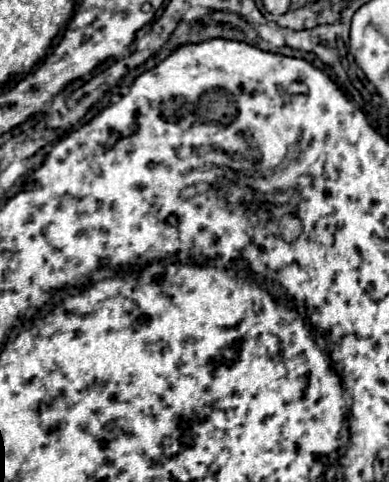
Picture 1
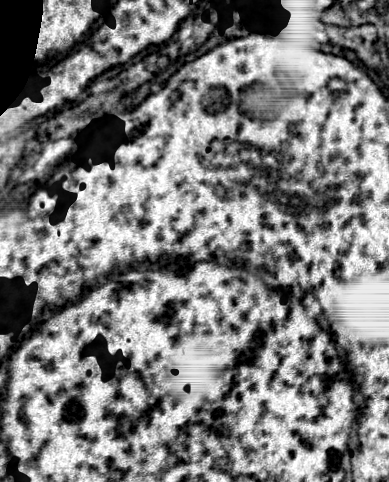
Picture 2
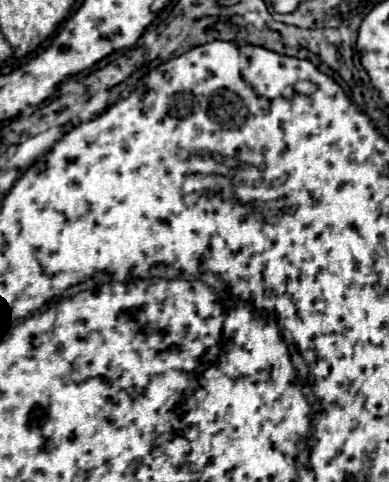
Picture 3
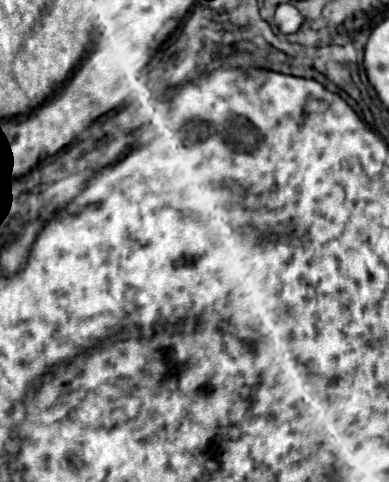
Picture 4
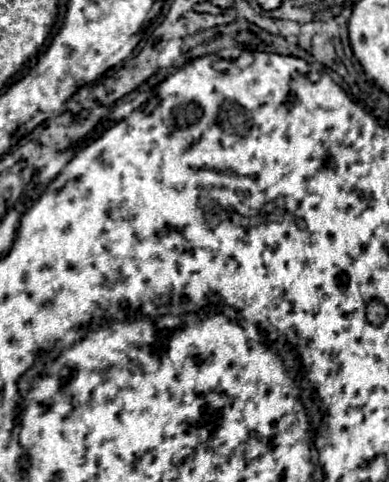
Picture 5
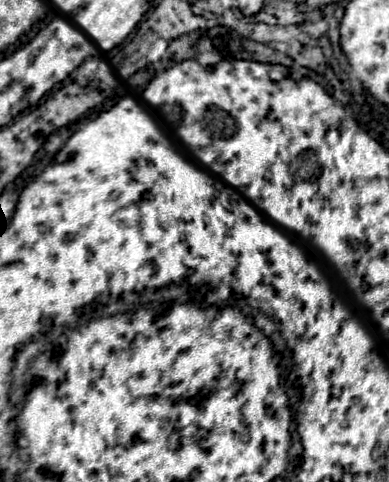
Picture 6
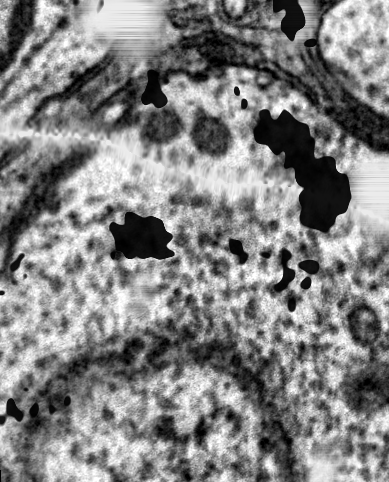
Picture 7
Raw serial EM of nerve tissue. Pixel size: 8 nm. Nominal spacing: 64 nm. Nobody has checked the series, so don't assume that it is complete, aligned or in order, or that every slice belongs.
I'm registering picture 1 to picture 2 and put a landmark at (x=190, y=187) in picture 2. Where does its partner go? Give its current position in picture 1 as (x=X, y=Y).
(x=158, y=198)

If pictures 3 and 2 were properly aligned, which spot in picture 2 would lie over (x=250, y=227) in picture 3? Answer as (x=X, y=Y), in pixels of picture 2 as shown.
(x=286, y=224)

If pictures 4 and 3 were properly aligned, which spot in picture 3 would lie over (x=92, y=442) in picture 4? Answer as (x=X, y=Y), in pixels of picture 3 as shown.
(x=59, y=396)

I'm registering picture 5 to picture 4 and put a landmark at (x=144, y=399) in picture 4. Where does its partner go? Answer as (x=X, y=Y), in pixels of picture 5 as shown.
(x=134, y=370)

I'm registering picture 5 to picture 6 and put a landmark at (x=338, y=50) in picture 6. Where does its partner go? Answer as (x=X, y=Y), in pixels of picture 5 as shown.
(x=350, y=49)

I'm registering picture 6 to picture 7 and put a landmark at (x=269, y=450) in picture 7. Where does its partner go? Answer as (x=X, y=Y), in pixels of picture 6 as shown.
(x=271, y=416)

